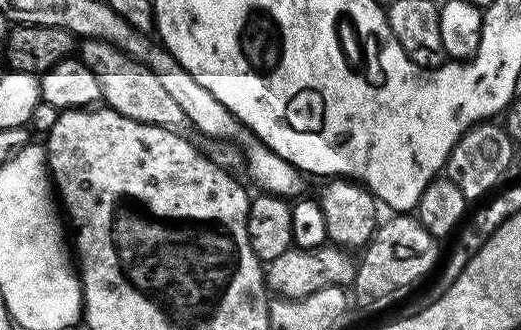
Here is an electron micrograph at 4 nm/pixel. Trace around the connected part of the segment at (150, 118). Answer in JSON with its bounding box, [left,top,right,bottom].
[79,38,185,130]

